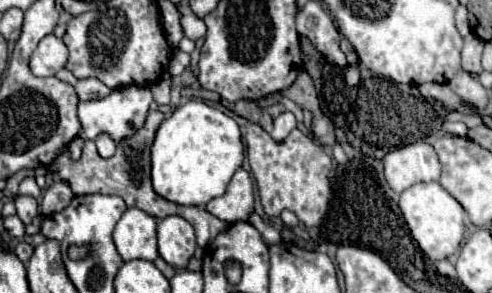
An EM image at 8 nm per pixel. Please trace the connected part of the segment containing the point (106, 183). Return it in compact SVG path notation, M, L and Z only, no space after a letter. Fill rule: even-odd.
M151 110L145 126L141 126L141 130L137 130L133 136L123 138L117 144L117 152L111 158L101 158L97 148L95 148L95 142L85 142L83 156L79 162L71 162L69 152L61 152L57 156L57 160L51 164L53 178L67 180L71 184L73 194L77 194L77 196L81 196L81 194L121 196L129 208L139 208L139 210L147 212L149 216L155 216L157 220L171 216L171 214L177 214L177 204L161 198L153 190L151 176L149 176L151 174L151 144L155 140L155 132L157 132L161 120L163 120L163 114L159 110Z

